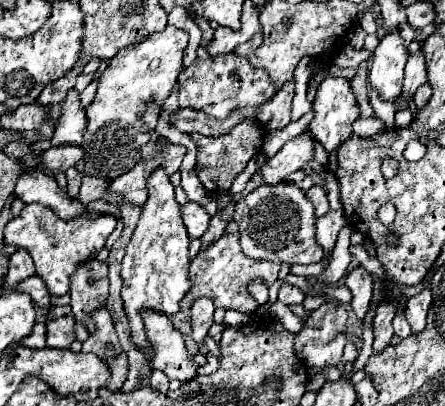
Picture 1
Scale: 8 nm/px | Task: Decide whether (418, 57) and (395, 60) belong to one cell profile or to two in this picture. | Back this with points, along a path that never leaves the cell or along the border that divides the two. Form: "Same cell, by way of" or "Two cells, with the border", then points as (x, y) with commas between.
Two cells, with the border (394, 101), (397, 100), (399, 96), (401, 96), (404, 84), (405, 66), (407, 65), (410, 56)

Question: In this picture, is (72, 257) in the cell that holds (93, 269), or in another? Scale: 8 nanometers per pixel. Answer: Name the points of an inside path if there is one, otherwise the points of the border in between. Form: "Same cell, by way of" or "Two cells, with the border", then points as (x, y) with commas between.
Two cells, with the border (69, 293), (73, 272), (80, 265), (96, 258)

